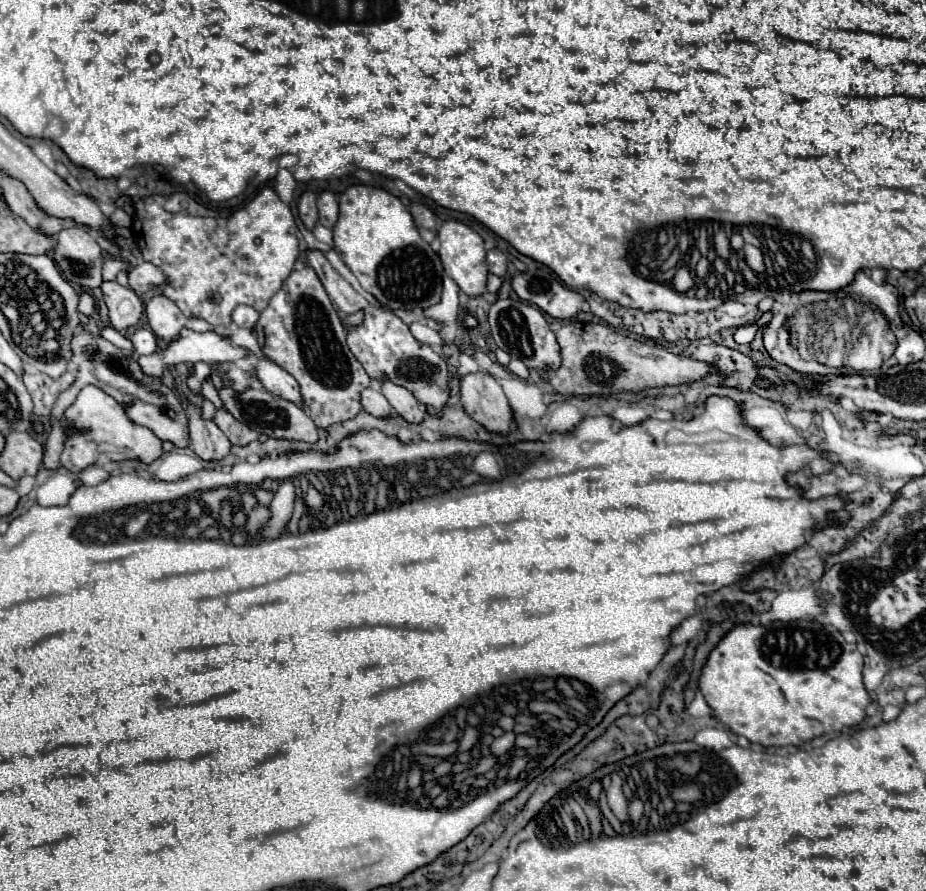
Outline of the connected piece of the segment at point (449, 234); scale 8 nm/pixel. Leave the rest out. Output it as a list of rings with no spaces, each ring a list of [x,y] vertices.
[[[457,220],[442,221],[437,228],[436,237],[431,244],[431,248],[439,255],[443,268],[451,280],[457,282],[457,286],[471,298],[485,294],[487,286],[487,274],[489,266],[485,260],[485,248],[483,248],[483,238],[471,230],[467,224],[457,222]]]

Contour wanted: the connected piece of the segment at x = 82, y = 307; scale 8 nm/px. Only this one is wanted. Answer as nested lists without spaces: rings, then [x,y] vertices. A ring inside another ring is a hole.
[[[79,294],[79,304],[77,304],[77,310],[85,316],[91,316],[95,312],[95,300],[91,294]]]

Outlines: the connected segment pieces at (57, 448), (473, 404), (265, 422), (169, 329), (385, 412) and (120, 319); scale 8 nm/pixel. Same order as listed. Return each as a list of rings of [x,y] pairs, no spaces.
[[[75,330],[73,338],[71,338],[71,352],[73,352],[71,360],[77,364],[79,374],[77,374],[75,382],[59,394],[59,398],[49,414],[49,436],[45,442],[45,456],[43,456],[45,468],[59,468],[59,454],[63,452],[63,442],[65,442],[65,432],[61,426],[63,412],[67,406],[71,406],[75,402],[75,396],[87,384],[93,384],[93,386],[101,388],[103,392],[107,392],[109,396],[113,396],[123,406],[123,410],[131,422],[149,428],[157,438],[169,440],[177,448],[189,446],[189,442],[187,442],[187,414],[185,414],[179,398],[159,378],[145,376],[145,372],[141,370],[137,360],[133,360],[127,350],[113,346],[111,342],[107,342],[105,338],[101,338],[99,334],[93,334],[89,330],[81,330],[81,332]]]
[[[475,372],[459,378],[459,396],[465,412],[487,426],[491,432],[507,434],[513,422],[513,412],[499,382],[489,374]]]
[[[213,368],[211,372],[211,382],[215,384],[219,398],[223,402],[223,406],[243,424],[247,424],[249,428],[253,428],[259,434],[267,434],[271,438],[289,438],[289,440],[305,440],[305,442],[317,442],[317,426],[315,422],[303,412],[303,408],[299,408],[297,404],[283,400],[263,388],[247,388],[243,392],[235,392],[221,376],[219,370]]]
[[[161,294],[153,296],[147,302],[145,314],[147,314],[147,320],[149,320],[153,334],[163,344],[175,342],[179,338],[181,328],[185,326],[185,320],[187,320],[187,318],[183,318],[183,314],[179,314],[179,308],[171,300],[163,298]]]
[[[365,388],[361,394],[361,406],[363,410],[367,410],[369,414],[383,418],[391,414],[391,406],[387,402],[387,398],[383,398],[383,394],[377,388]]]
[[[103,282],[101,290],[109,308],[111,326],[115,330],[127,330],[129,326],[135,326],[141,320],[143,304],[131,288],[119,286],[117,282]]]

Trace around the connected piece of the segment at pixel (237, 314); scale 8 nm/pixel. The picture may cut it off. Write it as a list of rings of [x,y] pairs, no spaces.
[[[237,306],[233,312],[233,322],[241,328],[253,328],[259,320],[259,312],[251,306]]]

